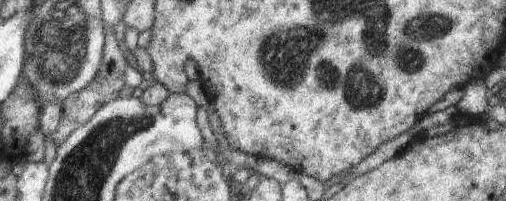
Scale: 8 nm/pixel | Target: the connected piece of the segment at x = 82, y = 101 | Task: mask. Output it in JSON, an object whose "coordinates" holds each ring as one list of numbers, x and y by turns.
{"coordinates":[[104,26,104,49,98,75,83,90,79,90,79,92,75,92,75,94,71,94,71,96,62,100,63,108,61,118,56,131,52,134,55,142,62,143,64,140,67,140,67,137,74,130,89,122,95,112,104,104,118,97,118,92,125,86,123,75,125,74,125,70,127,70,127,66,129,66,129,62,127,62,125,53,120,47,120,42,115,36,114,27,107,28,107,26]]}

